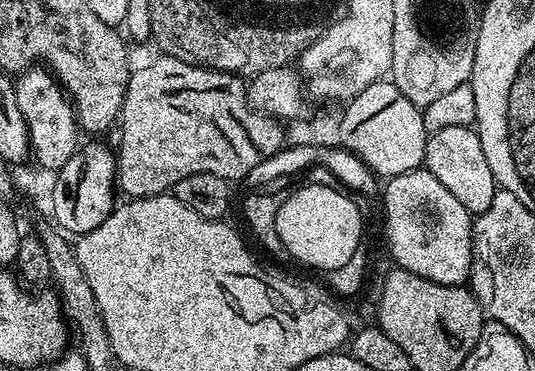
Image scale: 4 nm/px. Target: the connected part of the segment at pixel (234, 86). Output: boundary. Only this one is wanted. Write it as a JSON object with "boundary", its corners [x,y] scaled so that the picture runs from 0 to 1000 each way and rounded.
{"boundary":[[[305,154],[312,159],[290,159],[277,181],[254,178],[245,205],[237,213],[237,248],[230,264],[230,294],[226,302],[226,334],[230,345],[222,353],[222,396],[219,394],[219,504],[232,528],[247,536],[267,536],[275,526],[303,526],[318,518],[338,488],[338,477],[353,477],[361,466],[398,466],[406,477],[426,488],[460,485],[465,456],[473,445],[488,445],[495,423],[510,423],[533,391],[529,375],[531,334],[523,323],[490,305],[469,296],[469,278],[462,270],[462,224],[445,202],[430,202],[426,191],[398,191],[391,181],[374,181],[342,154]]]}

